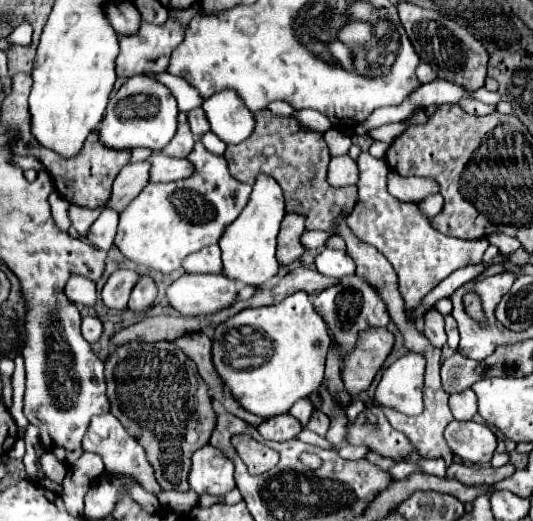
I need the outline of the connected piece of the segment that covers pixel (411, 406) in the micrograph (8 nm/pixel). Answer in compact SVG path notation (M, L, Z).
M410 352L384 370L374 400L404 416L422 414L422 382L426 358Z

